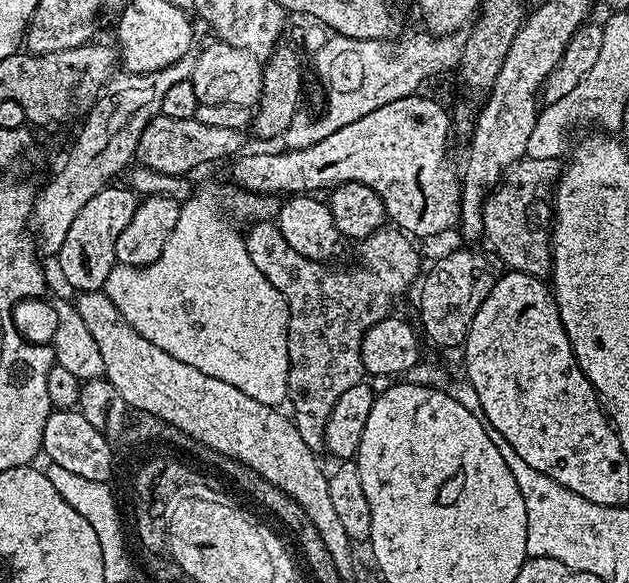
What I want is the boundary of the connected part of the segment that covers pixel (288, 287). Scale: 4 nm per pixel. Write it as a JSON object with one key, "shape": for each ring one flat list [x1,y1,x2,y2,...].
{"shape":[[255,221,250,231,245,231,244,237,248,256,252,256,252,264,260,268,262,275,286,298,288,316,288,406,294,409,292,421,300,432,300,440,308,444,315,452,326,449,324,430,332,416,332,408,336,408,336,400,352,388,352,384,363,381,364,367,362,364,362,341,366,329,380,320,391,317,394,306,394,294,402,294,410,285,417,283,418,250,415,243,403,231,397,228,383,228,357,243,358,254,362,257,362,266,354,266,351,270,337,270,336,265,325,261,309,259,296,252,284,240,277,225,273,221]]}

